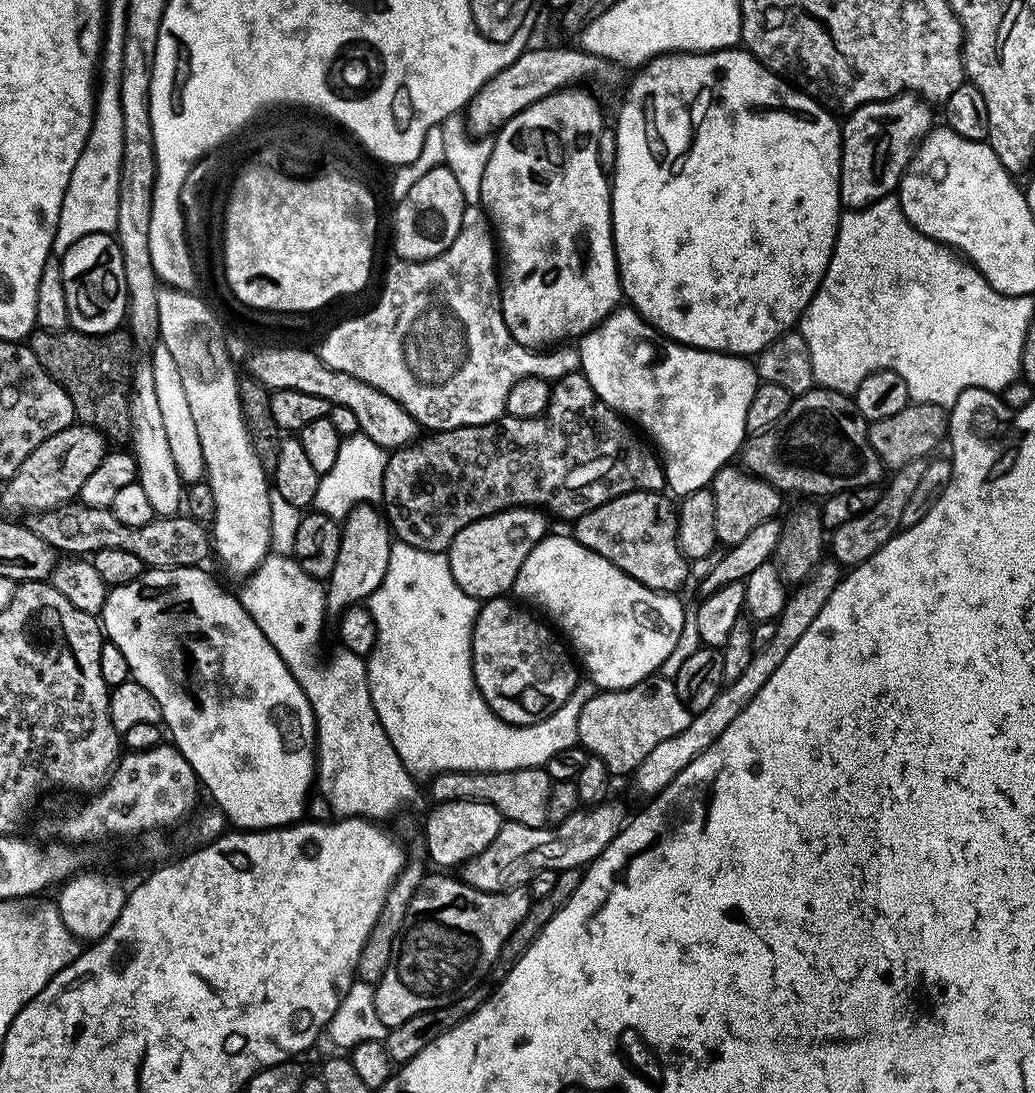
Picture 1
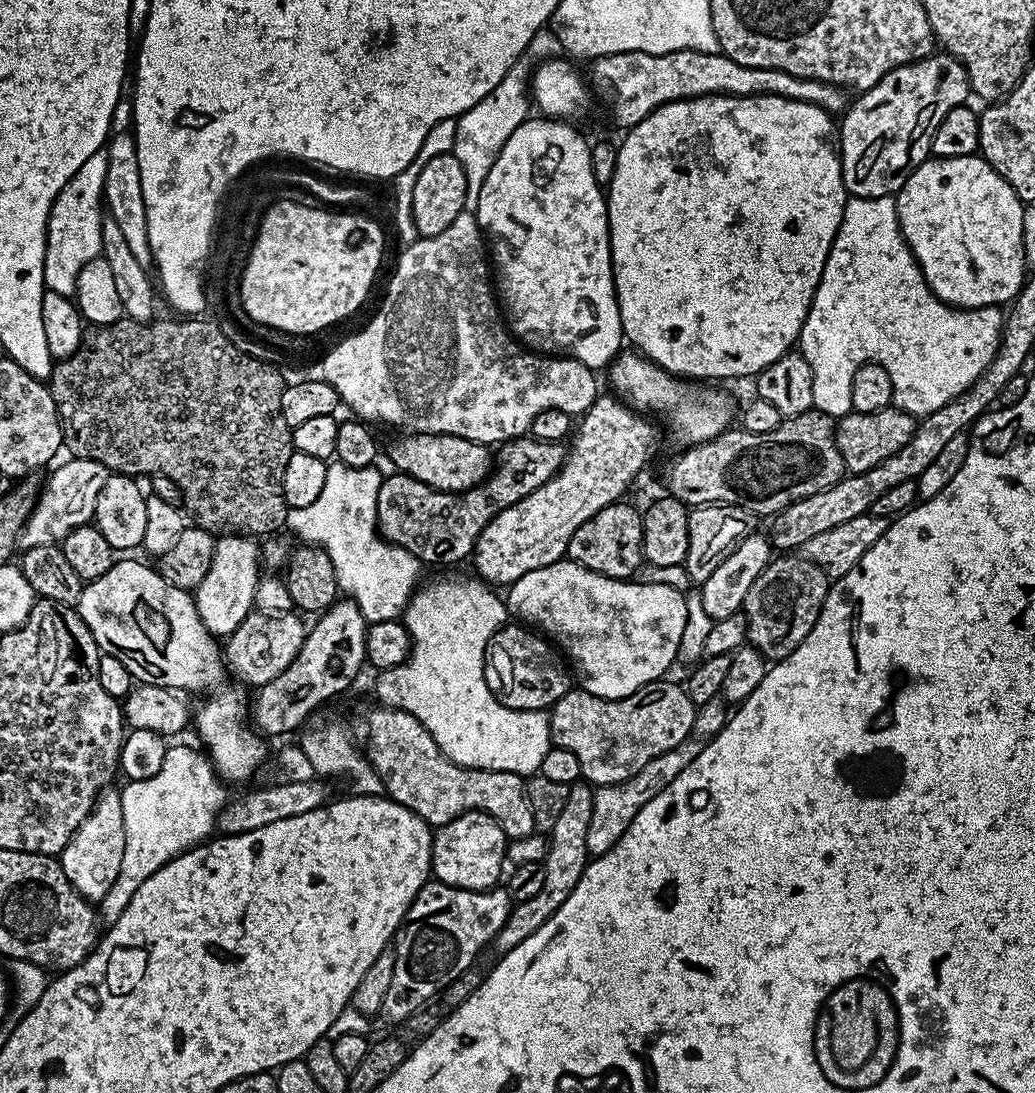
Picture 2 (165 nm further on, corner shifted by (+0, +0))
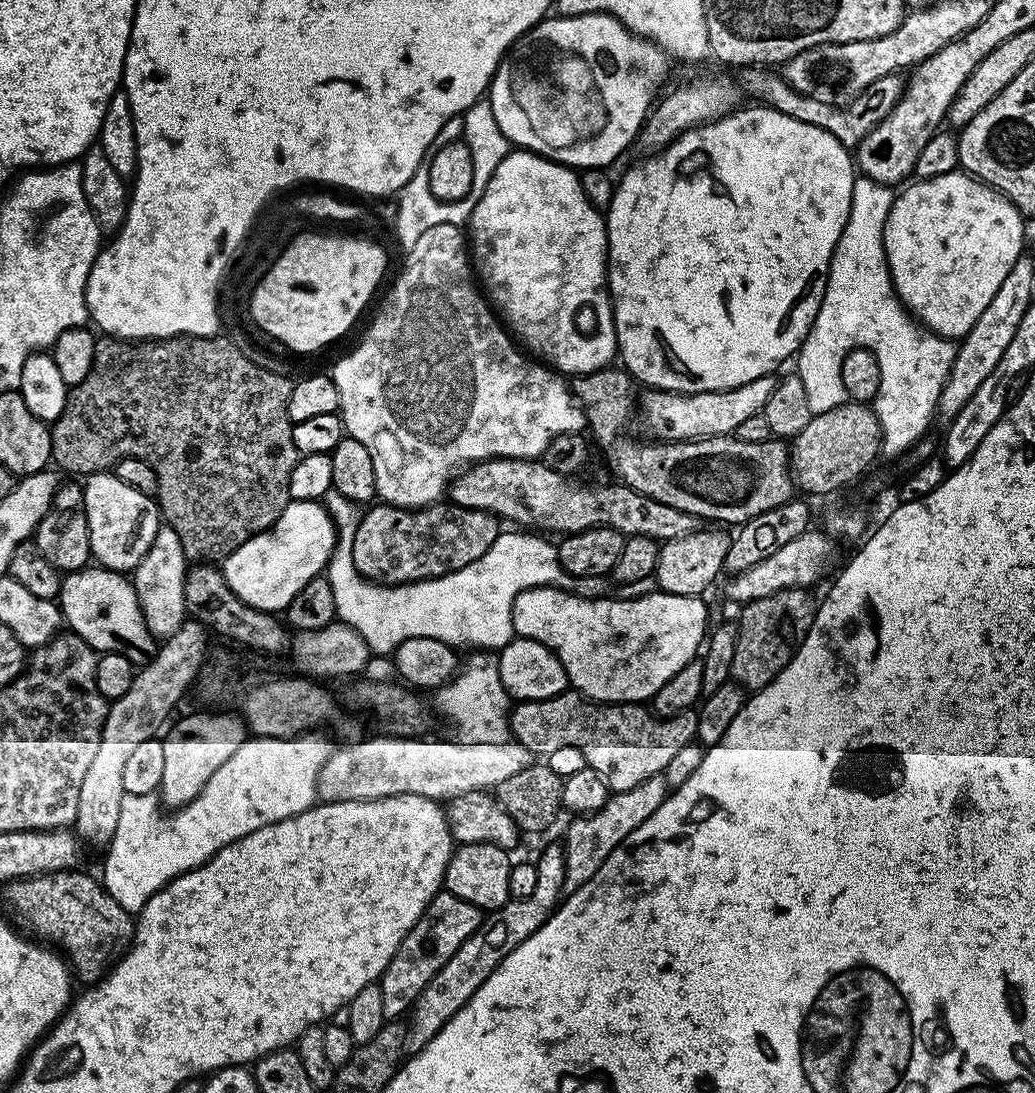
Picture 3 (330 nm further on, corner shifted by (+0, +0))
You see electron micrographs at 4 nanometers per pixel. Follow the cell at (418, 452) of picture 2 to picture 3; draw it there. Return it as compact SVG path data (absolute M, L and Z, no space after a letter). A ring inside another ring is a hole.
M499 456L493 460L481 460L461 471L451 481L450 500L457 508L477 508L491 512L501 521L513 520L516 523L513 525L539 530L544 534L571 534L587 528L613 528L625 538L645 536L663 542L699 532L702 527L699 516L674 510L674 506L666 506L666 502L646 498L622 482L608 484L605 488L579 488L572 482L555 472L543 459L517 460L515 456Z

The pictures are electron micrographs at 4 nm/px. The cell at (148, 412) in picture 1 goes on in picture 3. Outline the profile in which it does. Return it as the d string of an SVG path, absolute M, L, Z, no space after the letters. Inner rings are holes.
M161 526L158 534L154 534L154 542L150 542L150 550L146 550L146 554L131 569L130 579L136 591L136 600L153 637L173 636L184 625L184 575L189 567L190 561L184 554L178 534L172 528Z

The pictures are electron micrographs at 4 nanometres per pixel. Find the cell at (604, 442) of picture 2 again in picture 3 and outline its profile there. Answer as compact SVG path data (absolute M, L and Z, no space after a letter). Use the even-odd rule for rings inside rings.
M775 375L754 378L754 382L746 382L730 390L717 392L661 392L659 390L645 391L645 396L638 400L638 416L644 419L648 427L649 437L660 442L687 442L690 440L707 440L709 436L730 436L737 430L746 418L754 418L754 414L764 411L766 398L774 394L777 377Z

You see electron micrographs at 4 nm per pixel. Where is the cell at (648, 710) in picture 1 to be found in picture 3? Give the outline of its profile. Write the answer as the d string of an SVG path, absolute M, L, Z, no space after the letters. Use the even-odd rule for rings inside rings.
M569 690L563 696L549 700L525 700L517 703L510 712L510 732L515 743L526 746L526 750L533 754L547 754L562 746L578 746L578 750L586 754L588 767L603 778L609 793L614 793L634 790L638 782L646 782L646 778L661 775L670 758L674 758L682 746L696 740L696 718L697 713L692 710L661 718L640 702L593 702Z

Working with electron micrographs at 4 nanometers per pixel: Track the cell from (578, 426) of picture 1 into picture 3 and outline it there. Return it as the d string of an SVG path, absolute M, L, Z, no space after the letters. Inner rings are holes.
M376 502L361 515L360 525L354 534L354 566L366 579L374 580L377 584L391 586L413 584L415 580L433 580L436 576L445 576L454 570L462 570L462 566L470 566L470 562L482 558L482 554L486 554L486 550L494 546L501 531L502 524L497 517L491 512L483 512L477 508L457 508L451 502L437 502L414 509Z

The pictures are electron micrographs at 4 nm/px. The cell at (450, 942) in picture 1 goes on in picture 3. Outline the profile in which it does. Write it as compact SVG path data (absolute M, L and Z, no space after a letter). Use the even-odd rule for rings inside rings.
M446 890L436 893L436 897L428 904L428 909L422 914L418 923L406 934L404 941L398 946L394 958L388 964L388 969L380 977L378 983L382 990L382 1010L385 1017L400 1018L415 1005L422 994L426 982L450 962L454 950L478 930L482 919L482 910Z

